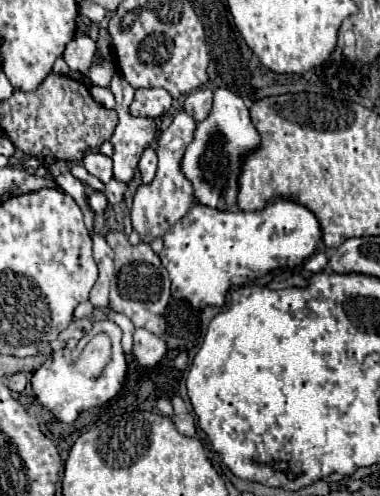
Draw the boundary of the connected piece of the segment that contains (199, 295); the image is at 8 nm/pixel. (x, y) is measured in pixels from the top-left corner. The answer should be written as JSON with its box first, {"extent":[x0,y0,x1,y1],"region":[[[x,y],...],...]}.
{"extent":[159,200,321,310],"region":[[[275,200],[267,204],[259,212],[223,212],[215,208],[207,208],[203,204],[195,204],[173,228],[169,228],[163,236],[163,252],[159,254],[163,266],[169,272],[171,278],[171,294],[173,298],[187,300],[195,310],[203,310],[205,306],[223,306],[227,292],[231,288],[243,286],[247,282],[255,282],[257,278],[263,278],[271,270],[277,268],[297,268],[301,266],[309,256],[313,256],[321,242],[321,224],[317,216],[293,202],[293,200]]]}

